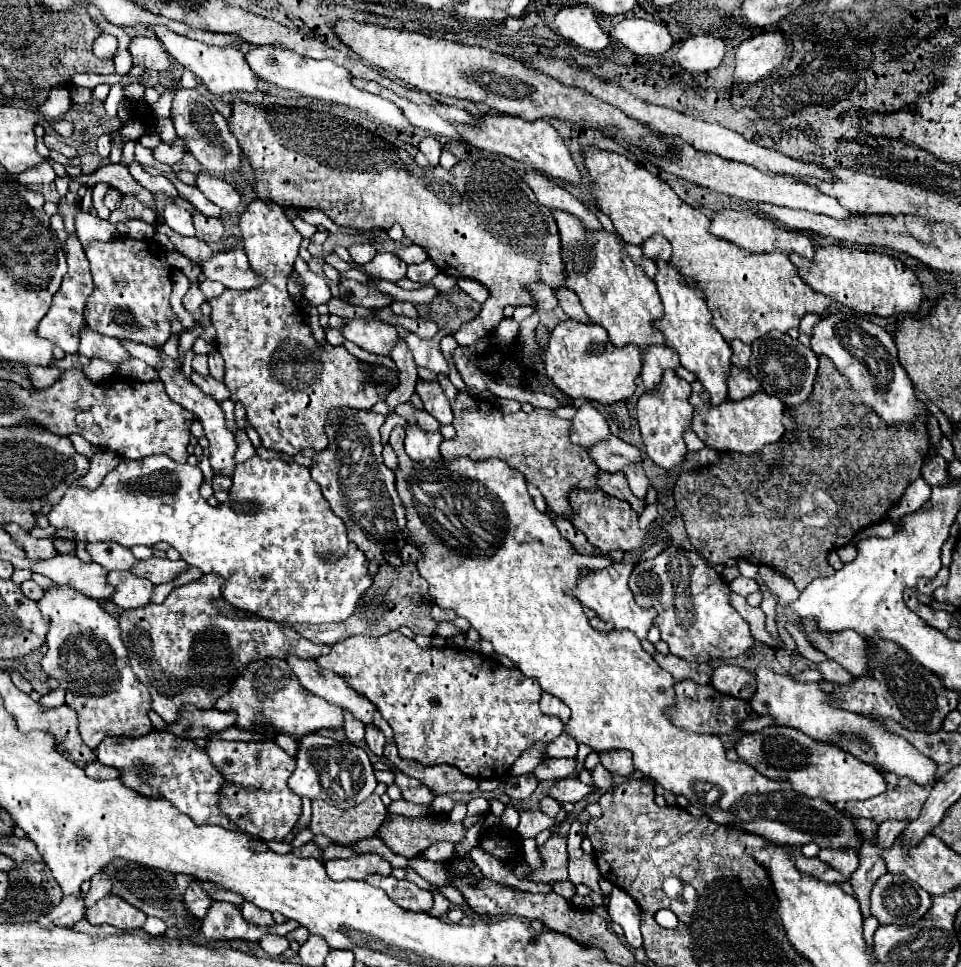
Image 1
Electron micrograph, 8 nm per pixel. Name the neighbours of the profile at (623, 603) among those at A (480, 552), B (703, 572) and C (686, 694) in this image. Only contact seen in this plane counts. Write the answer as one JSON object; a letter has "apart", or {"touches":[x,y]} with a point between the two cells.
{"A":{"touches":[631,631]},"B":{"touches":[634,597]},"C":"apart"}

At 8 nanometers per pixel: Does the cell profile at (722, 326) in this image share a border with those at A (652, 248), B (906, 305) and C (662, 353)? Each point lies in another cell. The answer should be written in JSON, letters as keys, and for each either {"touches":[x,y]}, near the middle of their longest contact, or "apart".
{"A":{"touches":[665,237]},"B":{"touches":[805,281]},"C":"apart"}

